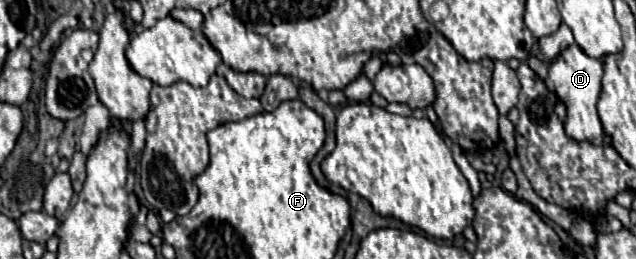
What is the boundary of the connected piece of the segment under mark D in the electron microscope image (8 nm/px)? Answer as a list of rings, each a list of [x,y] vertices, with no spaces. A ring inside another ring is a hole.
[[[572,44],[550,64],[548,80],[566,106],[564,130],[568,138],[576,142],[590,142],[594,146],[612,146],[612,138],[604,132],[596,112],[596,104],[602,90],[602,62],[586,56],[576,44]]]

